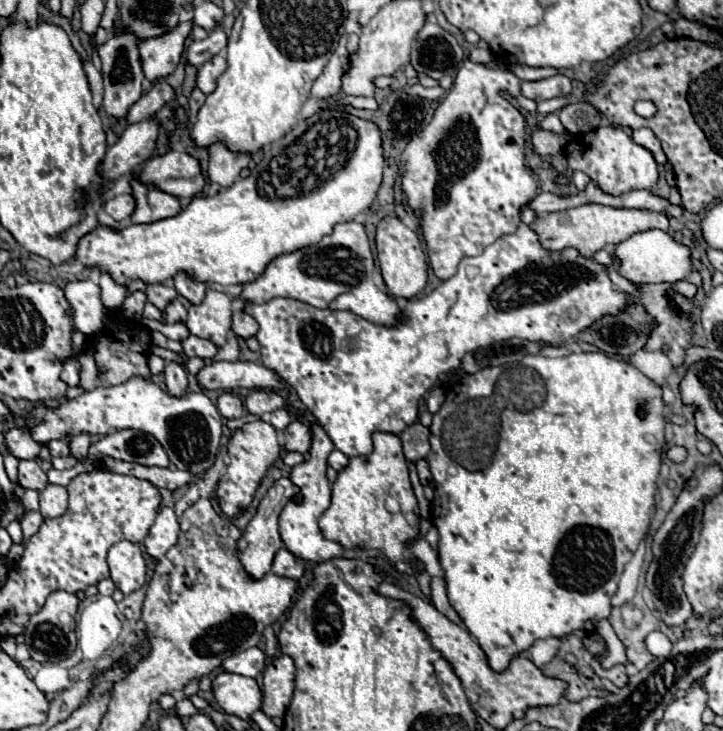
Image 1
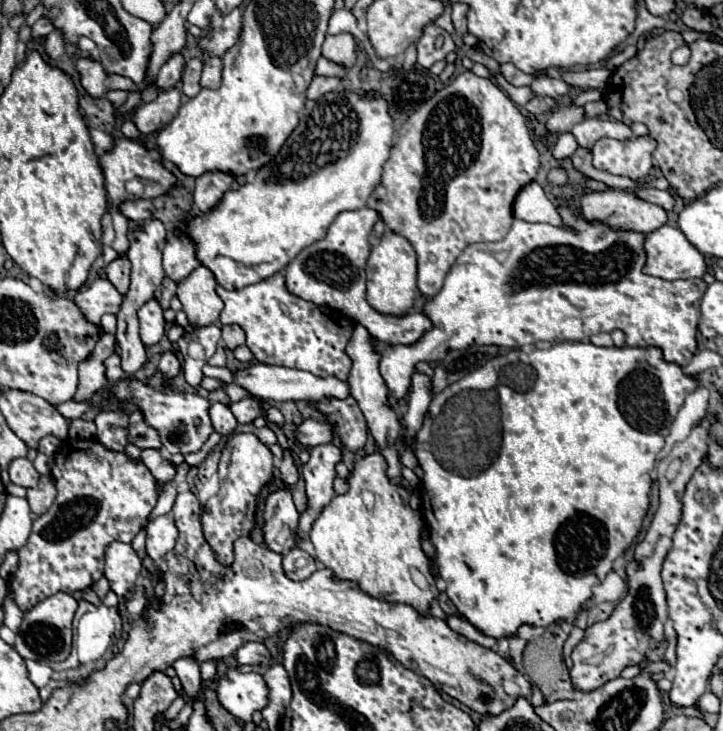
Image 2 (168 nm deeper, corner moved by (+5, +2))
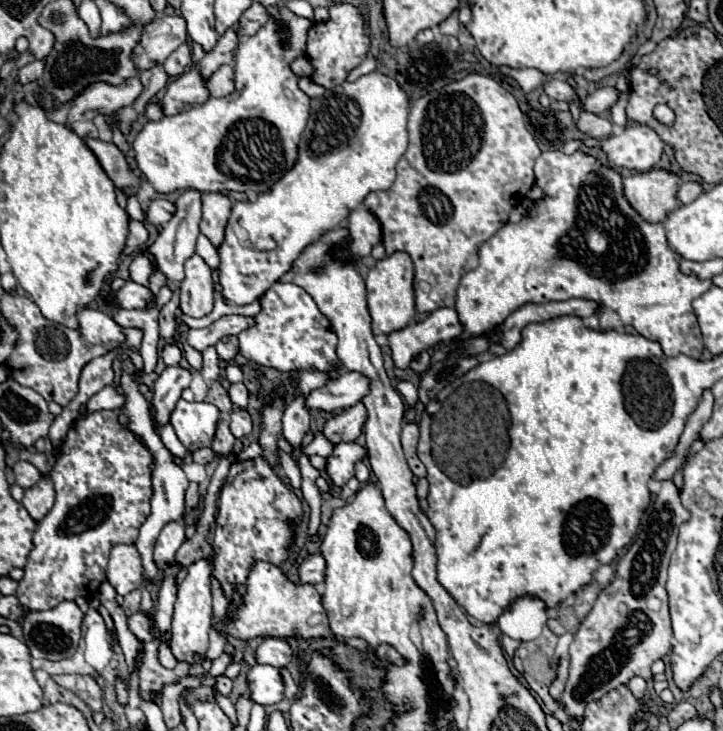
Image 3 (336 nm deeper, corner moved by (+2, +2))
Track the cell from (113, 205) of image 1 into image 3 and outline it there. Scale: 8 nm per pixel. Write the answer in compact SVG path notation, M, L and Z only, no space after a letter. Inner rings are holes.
M166 198L154 200L146 212L146 222L154 224L154 226L162 226L172 218L174 210L176 210L176 206L170 200L166 200Z

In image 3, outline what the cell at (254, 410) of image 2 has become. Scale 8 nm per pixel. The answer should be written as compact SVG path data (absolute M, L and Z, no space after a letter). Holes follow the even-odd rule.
M234 408L230 414L230 432L234 438L244 438L252 432L252 420L244 408Z

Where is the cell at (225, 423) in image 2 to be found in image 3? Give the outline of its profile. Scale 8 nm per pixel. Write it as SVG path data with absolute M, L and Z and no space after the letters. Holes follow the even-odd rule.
M224 420L218 422L218 430L214 436L214 444L212 444L212 452L214 454L230 454L234 448L234 436L230 434L230 428L226 426Z

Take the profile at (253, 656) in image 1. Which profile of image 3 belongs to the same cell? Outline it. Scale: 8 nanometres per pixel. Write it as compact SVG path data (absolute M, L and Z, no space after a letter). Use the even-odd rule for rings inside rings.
M270 638L256 650L258 664L270 664L276 668L284 668L292 660L292 648L284 638Z

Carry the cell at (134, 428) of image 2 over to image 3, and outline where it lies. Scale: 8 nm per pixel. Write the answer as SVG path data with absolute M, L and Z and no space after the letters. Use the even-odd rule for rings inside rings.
M168 366L154 382L154 412L156 422L164 426L170 420L170 412L174 410L176 402L180 400L180 394L184 388L188 388L192 382L192 372L182 366Z

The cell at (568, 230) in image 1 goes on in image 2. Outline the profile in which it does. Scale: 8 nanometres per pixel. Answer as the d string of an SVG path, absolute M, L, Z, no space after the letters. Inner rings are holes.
M609 190L609 192L585 192L579 198L579 214L587 218L589 222L603 222L611 230L631 230L631 232L641 232L649 234L651 230L657 230L667 222L667 212L661 206L649 204L639 200L635 194L627 190Z

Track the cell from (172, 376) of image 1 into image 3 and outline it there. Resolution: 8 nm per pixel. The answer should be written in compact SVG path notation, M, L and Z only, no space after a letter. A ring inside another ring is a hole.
M166 344L162 348L162 360L166 366L178 366L182 358L182 350L176 344Z

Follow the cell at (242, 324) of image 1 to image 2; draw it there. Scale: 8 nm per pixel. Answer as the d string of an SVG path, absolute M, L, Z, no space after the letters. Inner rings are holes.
M231 324L231 326L221 326L221 332L223 332L223 340L225 340L225 346L235 350L237 346L245 344L245 330L239 326L239 324Z

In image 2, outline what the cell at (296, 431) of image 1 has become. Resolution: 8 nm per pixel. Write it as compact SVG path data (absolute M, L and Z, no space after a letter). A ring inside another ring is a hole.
M303 420L295 428L295 438L305 448L313 448L317 444L327 444L327 442L331 442L331 424L329 422L317 422L317 420Z

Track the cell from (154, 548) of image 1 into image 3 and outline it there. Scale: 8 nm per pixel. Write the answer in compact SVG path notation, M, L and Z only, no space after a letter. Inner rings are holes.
M170 522L162 528L158 542L154 546L154 562L158 568L166 566L168 562L174 560L178 548L186 540L184 536L184 522Z

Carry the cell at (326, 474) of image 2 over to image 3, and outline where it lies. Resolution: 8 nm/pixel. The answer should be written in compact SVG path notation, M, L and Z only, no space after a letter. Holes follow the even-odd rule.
M346 442L338 444L328 458L326 472L332 480L334 486L344 486L352 476L354 476L354 466L356 462L362 462L366 458L366 448L356 444L356 442Z

